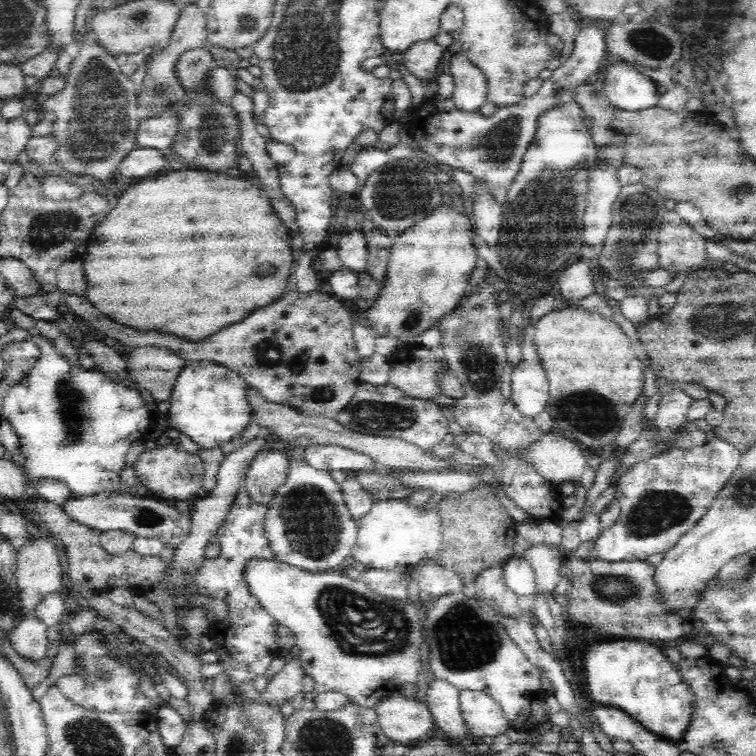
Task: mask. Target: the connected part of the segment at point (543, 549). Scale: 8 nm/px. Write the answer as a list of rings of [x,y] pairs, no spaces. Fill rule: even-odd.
[[[534,546],[534,548],[529,547],[525,552],[524,558],[526,558],[532,569],[535,571],[535,582],[536,582],[536,592],[535,595],[538,597],[557,597],[555,590],[558,587],[562,574],[560,571],[560,551],[558,551],[557,546]]]

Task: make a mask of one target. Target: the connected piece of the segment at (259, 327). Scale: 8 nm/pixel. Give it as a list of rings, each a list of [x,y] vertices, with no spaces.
[[[287,290],[278,300],[202,342],[186,342],[172,334],[136,332],[110,320],[85,298],[73,294],[63,296],[74,315],[80,315],[109,338],[134,347],[166,346],[187,362],[216,362],[222,368],[237,372],[248,387],[256,389],[268,402],[288,406],[314,418],[338,418],[338,414],[347,410],[361,383],[361,357],[353,339],[351,318],[341,300],[326,292]]]

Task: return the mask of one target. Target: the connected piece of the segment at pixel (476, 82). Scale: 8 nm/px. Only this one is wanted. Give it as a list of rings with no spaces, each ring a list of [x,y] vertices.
[[[454,53],[449,58],[448,72],[454,81],[452,103],[458,113],[475,114],[486,101],[487,83],[482,71],[464,55]]]

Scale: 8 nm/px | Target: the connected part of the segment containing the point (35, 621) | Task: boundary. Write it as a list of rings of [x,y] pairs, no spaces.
[[[35,610],[23,614],[20,625],[12,632],[10,641],[20,655],[32,660],[41,659],[48,648],[49,627],[37,616]]]

